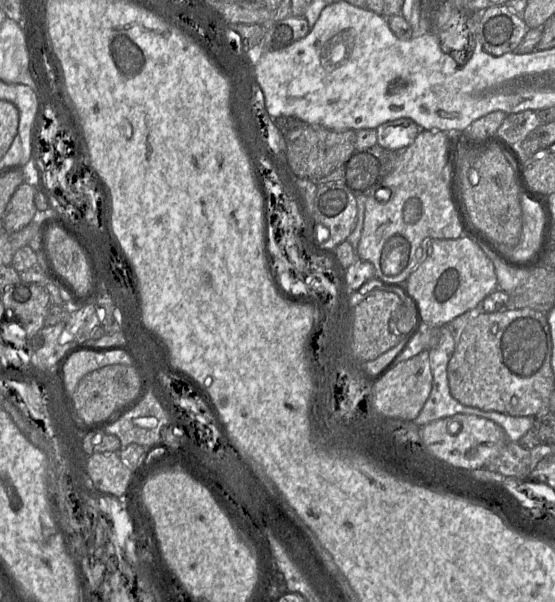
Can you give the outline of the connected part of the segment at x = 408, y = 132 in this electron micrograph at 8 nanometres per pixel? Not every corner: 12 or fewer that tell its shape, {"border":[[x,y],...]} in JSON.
{"border":[[409,118],[379,125],[377,144],[399,150],[412,144],[421,128]]}

